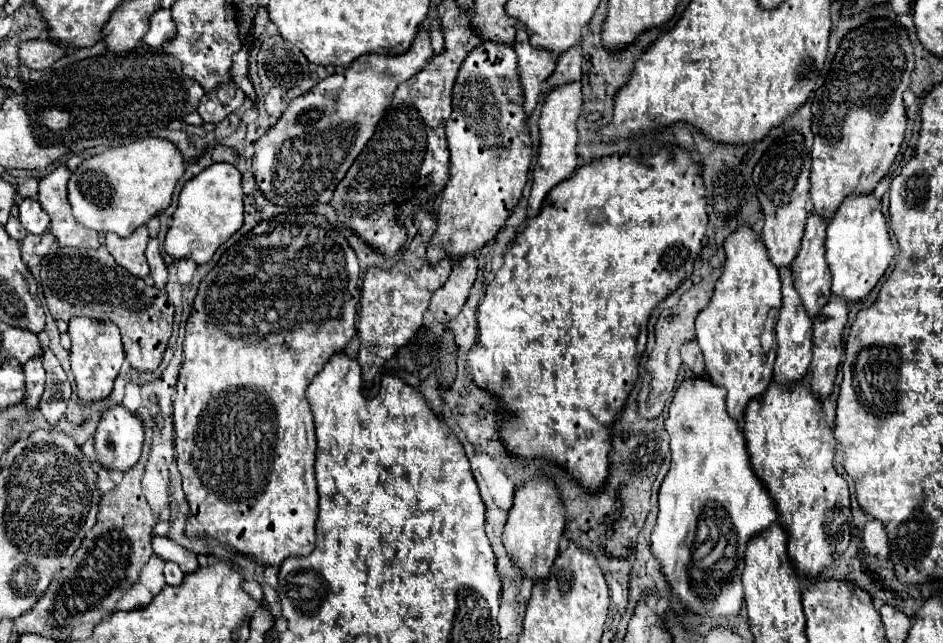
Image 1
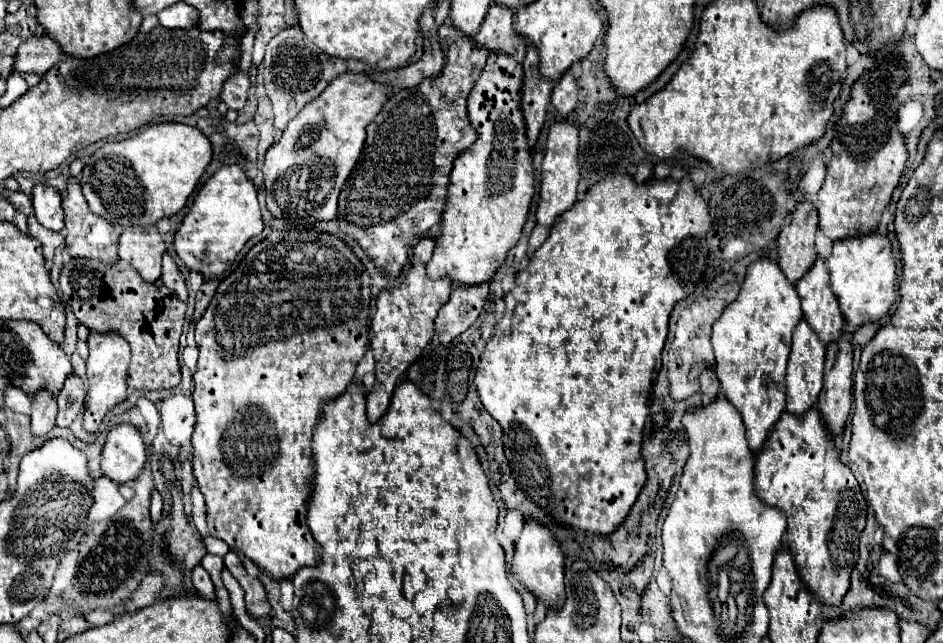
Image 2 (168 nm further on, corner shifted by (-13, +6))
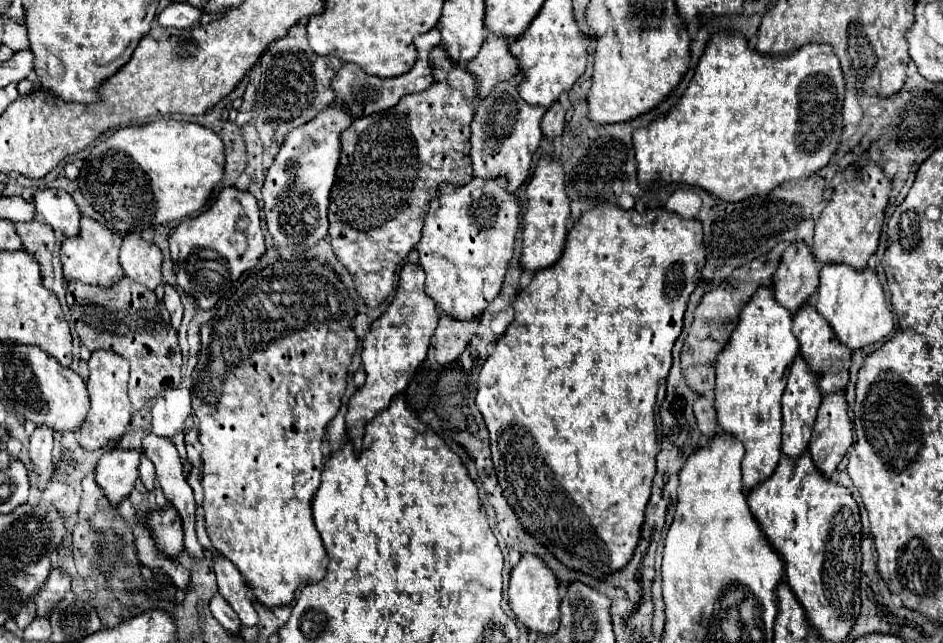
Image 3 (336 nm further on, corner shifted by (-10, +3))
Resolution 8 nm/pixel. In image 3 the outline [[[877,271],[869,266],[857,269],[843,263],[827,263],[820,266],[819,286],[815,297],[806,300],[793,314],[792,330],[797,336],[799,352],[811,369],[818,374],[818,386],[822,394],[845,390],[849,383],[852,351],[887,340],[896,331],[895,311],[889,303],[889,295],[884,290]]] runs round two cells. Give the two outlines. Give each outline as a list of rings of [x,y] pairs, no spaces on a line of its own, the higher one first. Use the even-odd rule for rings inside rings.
[[[843,263],[820,266],[819,286],[815,294],[817,311],[831,325],[838,341],[842,341],[851,352],[876,341],[885,341],[896,331],[895,311],[877,274],[869,266],[863,269]]]
[[[815,297],[806,300],[802,307],[795,311],[792,321],[792,330],[798,339],[799,352],[811,369],[818,374],[820,392],[826,394],[845,390],[850,379],[849,367],[851,367],[852,352],[842,341],[838,341],[831,325],[817,311]]]

